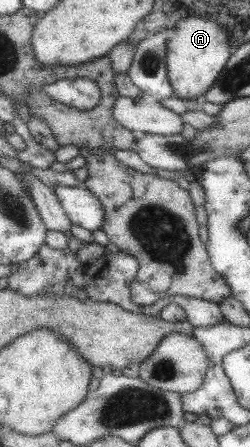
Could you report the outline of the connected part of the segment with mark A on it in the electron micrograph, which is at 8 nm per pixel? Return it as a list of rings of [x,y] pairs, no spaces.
[[[186,16],[180,19],[168,39],[167,80],[174,95],[180,98],[197,98],[210,90],[232,54],[228,29],[218,21]]]

